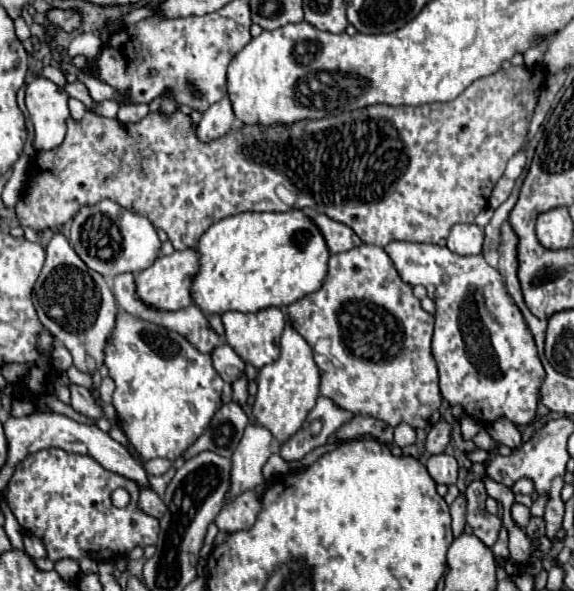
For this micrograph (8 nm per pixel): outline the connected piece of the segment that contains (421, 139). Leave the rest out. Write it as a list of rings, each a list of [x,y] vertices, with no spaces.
[[[524,64],[510,66],[508,70],[498,70],[486,78],[472,82],[452,102],[436,102],[436,104],[424,104],[424,106],[396,106],[396,108],[394,106],[368,106],[362,110],[352,110],[352,112],[346,112],[340,116],[322,118],[322,120],[314,120],[314,122],[298,122],[294,126],[272,126],[270,130],[262,130],[262,126],[242,126],[242,128],[226,134],[226,138],[218,138],[218,142],[210,142],[210,144],[202,144],[202,142],[198,142],[198,138],[194,138],[194,128],[190,126],[190,118],[184,116],[180,110],[176,114],[172,114],[172,118],[164,118],[160,112],[154,112],[154,114],[148,114],[138,124],[122,124],[116,118],[114,120],[102,118],[102,116],[96,116],[90,110],[86,110],[86,116],[82,122],[74,122],[72,118],[68,120],[66,140],[58,150],[36,154],[34,168],[30,170],[30,176],[28,176],[28,184],[26,184],[22,196],[16,204],[16,214],[18,214],[18,220],[22,226],[30,226],[30,228],[42,232],[46,228],[62,226],[66,220],[70,220],[78,212],[78,206],[84,206],[90,202],[100,202],[102,198],[110,198],[110,200],[118,202],[120,206],[126,206],[142,216],[146,216],[156,228],[162,228],[168,234],[174,250],[186,250],[198,242],[198,238],[206,232],[206,228],[210,224],[220,222],[226,216],[240,214],[240,212],[286,212],[288,204],[284,204],[276,194],[278,186],[286,186],[296,196],[296,204],[292,208],[326,214],[332,220],[350,226],[364,244],[386,246],[392,240],[438,244],[442,238],[446,238],[450,234],[450,228],[456,222],[470,224],[484,208],[488,208],[488,198],[490,198],[496,182],[502,178],[508,160],[516,152],[520,152],[528,146],[526,134],[530,128],[532,114],[536,110],[540,88],[544,84],[544,76],[538,70],[540,68],[528,68]]]

